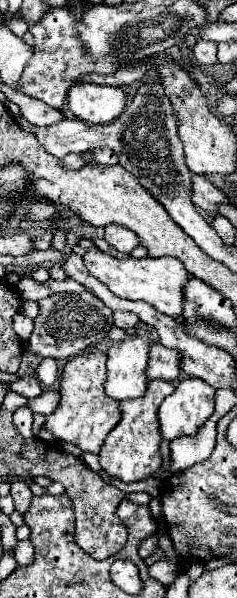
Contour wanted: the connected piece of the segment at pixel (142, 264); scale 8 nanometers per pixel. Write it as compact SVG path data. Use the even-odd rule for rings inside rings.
M91 249L83 255L83 261L85 261L89 273L93 277L97 277L103 285L107 285L107 289L113 295L123 297L123 299L131 299L131 301L147 301L157 311L161 311L169 317L181 317L181 309L183 309L183 301L185 301L185 293L183 293L185 279L189 279L191 275L181 265L181 261L177 261L175 257L163 257L163 259L127 257L127 259L119 261L103 251Z

